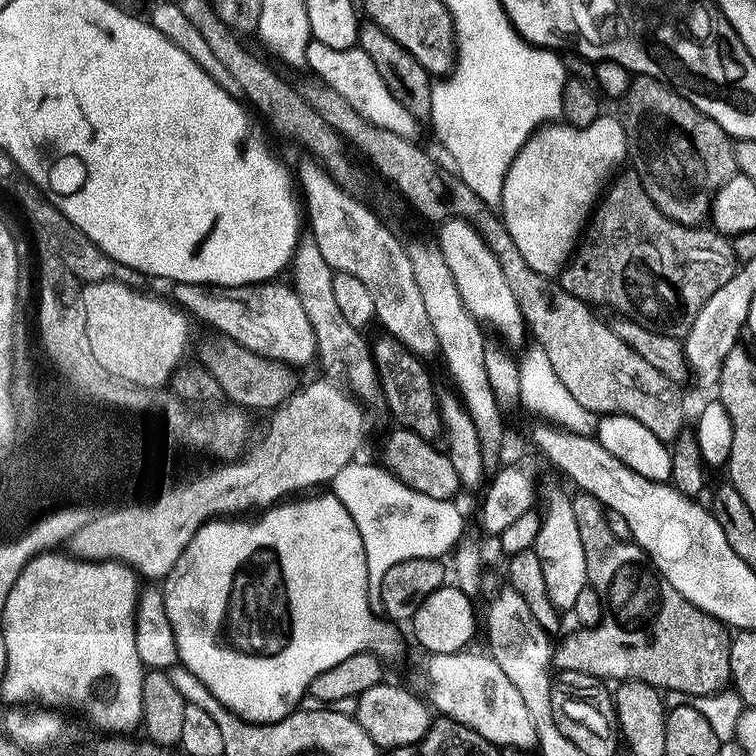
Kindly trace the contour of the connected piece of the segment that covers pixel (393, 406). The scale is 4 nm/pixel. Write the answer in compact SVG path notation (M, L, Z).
M384 334L381 335L381 340L374 344L374 357L376 360L376 367L378 369L378 376L382 383L382 396L388 399L388 408L392 411L392 416L397 420L401 429L408 429L409 432L417 435L429 442L439 442L445 439L446 433L444 430L444 418L440 415L440 396L436 388L432 385L432 376L428 373L428 368L421 357L416 356L410 349L392 336Z

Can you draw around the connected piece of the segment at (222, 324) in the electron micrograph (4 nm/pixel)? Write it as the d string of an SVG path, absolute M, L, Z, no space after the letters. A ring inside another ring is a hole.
M265 282L242 288L217 287L215 291L198 284L176 284L174 300L195 321L201 320L202 323L217 328L221 337L233 340L256 356L301 370L300 368L317 363L318 360L314 326L295 287L288 285L287 288L280 283Z

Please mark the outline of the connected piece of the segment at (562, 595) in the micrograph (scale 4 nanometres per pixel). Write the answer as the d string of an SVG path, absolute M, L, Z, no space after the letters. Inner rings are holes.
M556 492L548 500L548 512L543 517L541 532L538 534L534 549L542 562L542 571L546 578L546 590L549 600L561 613L567 614L575 609L582 590L589 587L586 570L586 550L582 550L582 533L578 531L578 522L574 522L574 506L571 499Z

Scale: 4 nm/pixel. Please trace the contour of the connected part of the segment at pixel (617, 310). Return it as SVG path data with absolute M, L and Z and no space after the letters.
M635 170L621 171L599 201L578 251L565 267L562 286L585 304L597 309L609 308L610 313L641 324L648 331L685 338L711 296L734 279L738 271L731 243L715 231L700 231L704 230L679 224L662 214L650 194L646 194L646 186L638 173Z

